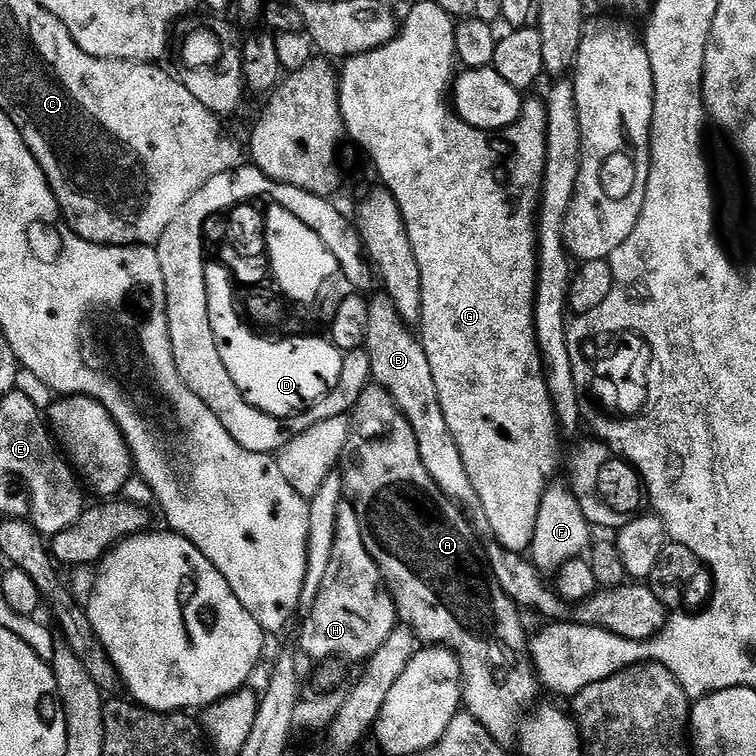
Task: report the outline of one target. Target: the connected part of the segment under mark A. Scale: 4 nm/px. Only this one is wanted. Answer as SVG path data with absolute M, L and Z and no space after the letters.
M368 386L364 389L364 392L357 398L355 407L350 412L350 420L362 420L364 422L364 426L362 426L364 436L362 438L370 438L370 440L360 440L362 450L354 452L354 454L358 454L358 466L346 470L346 475L342 477L343 491L346 493L348 500L349 498L353 500L349 501L355 505L356 517L360 519L364 533L364 545L370 554L370 558L374 558L374 562L380 568L380 575L384 577L388 594L391 596L393 604L396 605L399 623L407 628L421 645L447 648L449 652L456 656L456 662L460 667L463 707L498 743L505 746L511 745L511 740L513 743L518 736L517 728L522 720L520 715L527 708L534 707L536 699L539 698L540 692L542 693L540 677L536 674L530 655L530 640L527 635L524 637L524 624L520 621L521 609L502 590L502 586L498 586L498 582L493 580L489 565L486 563L485 553L482 551L482 544L480 548L479 542L476 541L475 530L468 525L468 520L464 517L463 510L460 509L463 507L457 501L451 500L436 485L434 478L426 470L418 450L418 438L414 438L414 430L410 426L410 422L406 422L402 410L398 410L394 398L390 398L390 394L385 388Z

